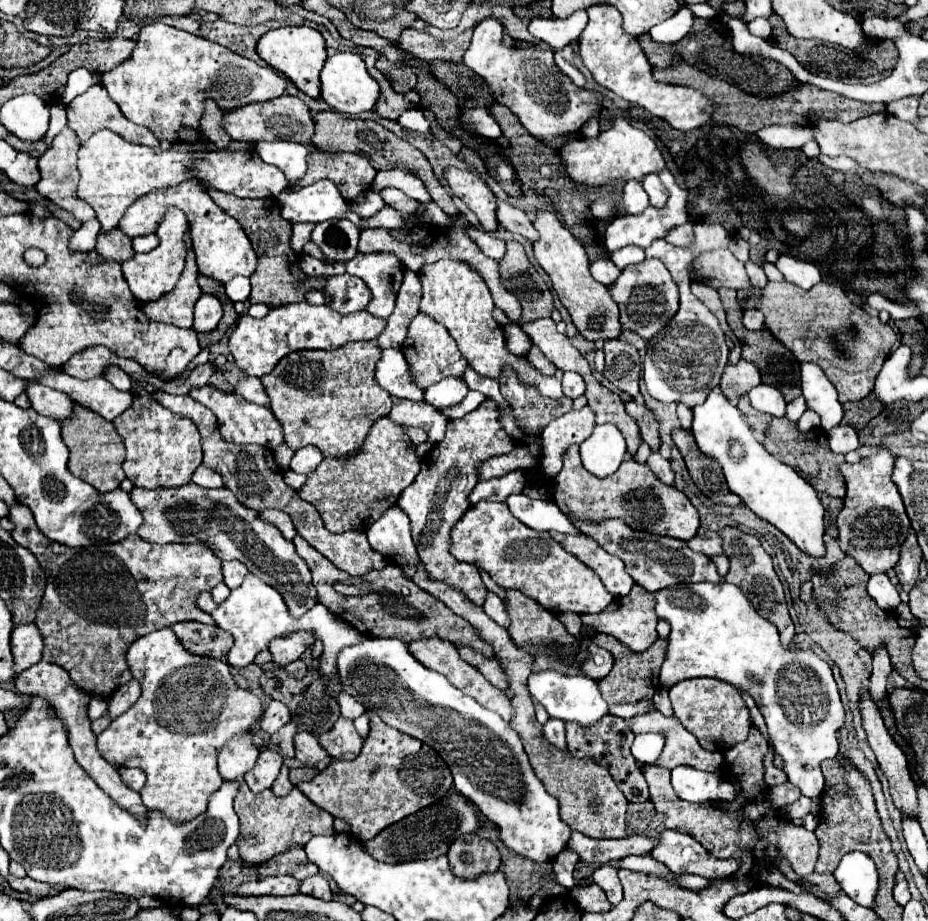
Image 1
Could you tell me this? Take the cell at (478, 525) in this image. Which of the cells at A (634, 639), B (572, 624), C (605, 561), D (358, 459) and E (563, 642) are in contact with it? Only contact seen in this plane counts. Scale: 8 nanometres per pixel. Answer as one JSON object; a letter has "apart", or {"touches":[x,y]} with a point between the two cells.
{"A":{"touches":[600,611]},"B":{"touches":[569,611]},"C":{"touches":[581,562]},"D":"apart","E":{"touches":[533,599]}}

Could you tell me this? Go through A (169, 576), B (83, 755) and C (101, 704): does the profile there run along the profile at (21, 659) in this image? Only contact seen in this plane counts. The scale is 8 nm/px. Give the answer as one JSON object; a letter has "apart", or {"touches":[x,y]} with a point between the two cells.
{"A":{"touches":[42,638]},"B":{"touches":[29,666]},"C":"apart"}

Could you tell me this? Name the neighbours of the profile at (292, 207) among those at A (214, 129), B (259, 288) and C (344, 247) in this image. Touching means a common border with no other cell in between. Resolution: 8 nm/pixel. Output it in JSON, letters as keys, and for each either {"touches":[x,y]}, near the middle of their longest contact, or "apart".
{"A":"apart","B":{"touches":[280,212]},"C":{"touches":[330,218]}}

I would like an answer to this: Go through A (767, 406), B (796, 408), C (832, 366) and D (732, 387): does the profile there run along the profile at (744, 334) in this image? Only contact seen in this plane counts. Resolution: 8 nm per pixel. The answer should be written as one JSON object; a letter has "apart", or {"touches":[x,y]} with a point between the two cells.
{"A":{"touches":[776,388]},"B":{"touches":[794,398]},"C":{"touches":[783,344]},"D":{"touches":[754,366]}}

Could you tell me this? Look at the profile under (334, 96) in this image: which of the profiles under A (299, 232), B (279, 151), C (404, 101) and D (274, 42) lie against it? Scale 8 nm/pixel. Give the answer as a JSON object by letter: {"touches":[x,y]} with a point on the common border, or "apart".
{"A":"apart","B":"apart","C":{"touches":[378,86]},"D":{"touches":[319,77]}}

